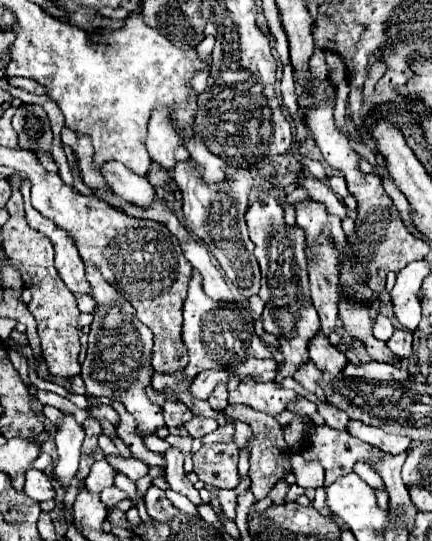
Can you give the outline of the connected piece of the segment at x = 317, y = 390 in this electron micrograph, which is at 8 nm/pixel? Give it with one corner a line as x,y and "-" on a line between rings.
308,360
308,364
302,364
302,366
298,368
298,372
294,374
294,380
300,382
308,392
314,392
320,400
326,400
324,390
322,390
320,384
318,384
318,380
320,380
320,370
312,364
312,360

